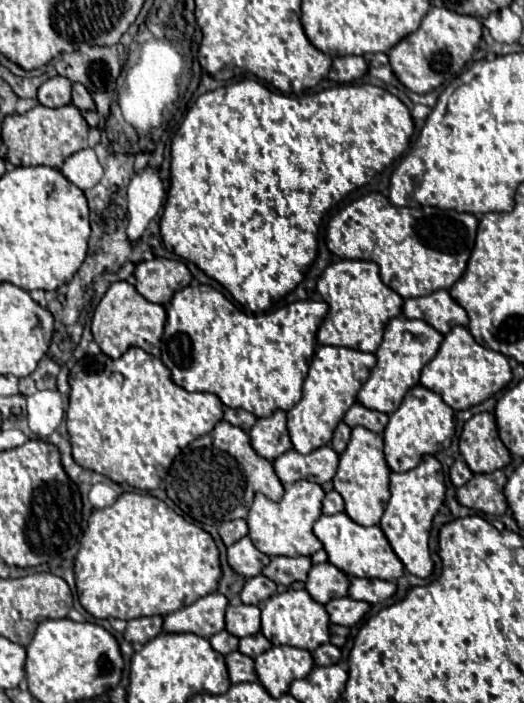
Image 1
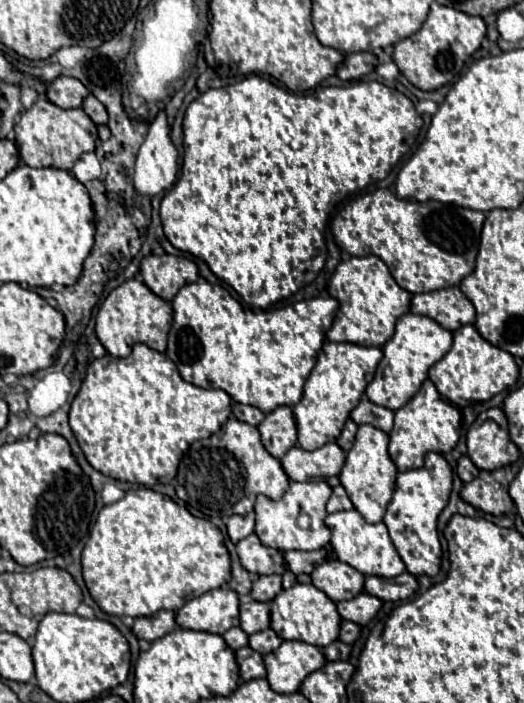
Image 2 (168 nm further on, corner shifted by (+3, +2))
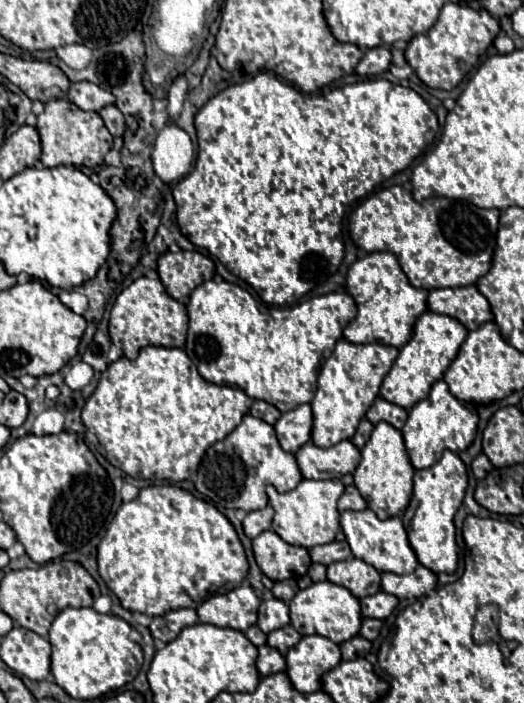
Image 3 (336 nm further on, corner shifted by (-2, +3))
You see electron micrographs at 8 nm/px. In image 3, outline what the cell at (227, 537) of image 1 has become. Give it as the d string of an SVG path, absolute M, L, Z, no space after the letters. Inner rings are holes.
M267 505L265 509L259 509L259 511L251 511L245 519L243 519L243 529L245 533L253 539L257 537L259 533L271 529L271 523L273 523L273 507Z

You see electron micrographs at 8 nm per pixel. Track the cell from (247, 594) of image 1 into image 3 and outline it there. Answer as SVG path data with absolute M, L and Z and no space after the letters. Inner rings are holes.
M287 579L287 581L277 581L273 587L273 595L285 603L289 603L295 595L299 593L299 587L295 583L295 579Z

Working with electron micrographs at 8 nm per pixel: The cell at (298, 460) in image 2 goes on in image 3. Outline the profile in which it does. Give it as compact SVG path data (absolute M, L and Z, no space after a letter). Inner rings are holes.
M341 441L329 449L321 449L313 443L303 445L295 459L305 479L323 479L323 473L353 473L361 461L361 451L351 441Z

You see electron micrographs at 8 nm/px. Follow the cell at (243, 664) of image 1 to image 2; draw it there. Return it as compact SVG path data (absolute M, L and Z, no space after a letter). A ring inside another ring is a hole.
M250 646L236 650L236 660L240 666L240 678L242 680L258 680L264 678L264 660L258 652L254 652Z

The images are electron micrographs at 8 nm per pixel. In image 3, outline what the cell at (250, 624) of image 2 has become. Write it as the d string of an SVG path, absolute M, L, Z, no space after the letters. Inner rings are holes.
M269 599L269 601L261 601L259 607L259 619L257 619L257 627L265 633L271 633L279 627L289 625L291 617L289 617L289 605L281 599Z

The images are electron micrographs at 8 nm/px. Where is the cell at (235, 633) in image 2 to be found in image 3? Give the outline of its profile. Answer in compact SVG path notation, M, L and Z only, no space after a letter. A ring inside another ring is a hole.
M257 625L249 627L249 629L245 631L245 635L247 635L247 637L249 637L249 641L251 641L253 645L257 645L257 647L261 647L261 645L265 645L265 643L267 643L267 635L265 635Z

